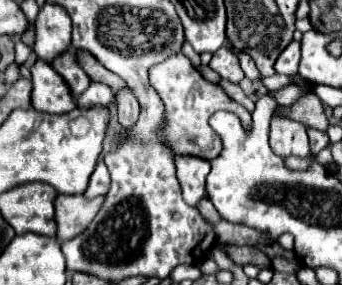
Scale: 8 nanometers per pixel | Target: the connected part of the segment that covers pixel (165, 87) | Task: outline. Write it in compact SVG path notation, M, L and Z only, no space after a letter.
M183 53L171 55L163 63L151 67L149 79L165 103L165 115L167 115L165 139L167 139L167 143L171 143L173 155L187 153L187 155L199 155L205 159L217 157L221 153L223 145L221 145L219 135L209 127L209 117L211 117L211 113L215 113L219 109L237 113L243 127L251 125L251 113L243 105L229 99L225 95L225 91L221 89L221 85L213 85L213 83L205 81L201 77L201 73L191 65L191 61Z

